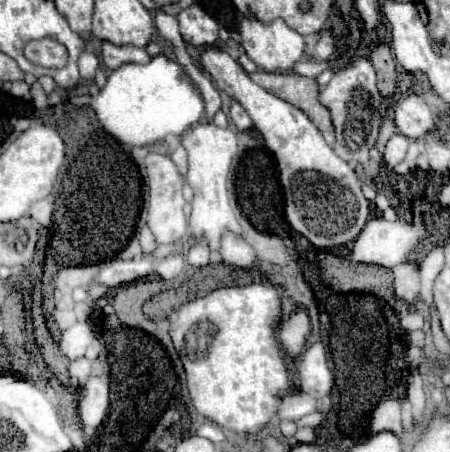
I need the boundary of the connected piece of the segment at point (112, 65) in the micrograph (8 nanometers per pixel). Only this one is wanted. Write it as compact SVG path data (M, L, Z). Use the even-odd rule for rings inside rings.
M103 43L103 63L113 71L121 67L121 63L149 63L151 55L139 47L117 47L111 43Z

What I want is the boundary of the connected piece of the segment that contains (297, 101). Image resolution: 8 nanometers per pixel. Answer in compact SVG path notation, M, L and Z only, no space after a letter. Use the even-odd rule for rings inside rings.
M255 71L249 73L249 77L265 87L265 91L285 99L287 103L293 103L295 107L301 107L309 119L313 119L313 125L321 131L325 141L329 145L335 143L335 133L331 125L331 115L329 111L317 101L319 87L315 79L301 77L301 75L281 75L281 73L265 73L265 71Z

